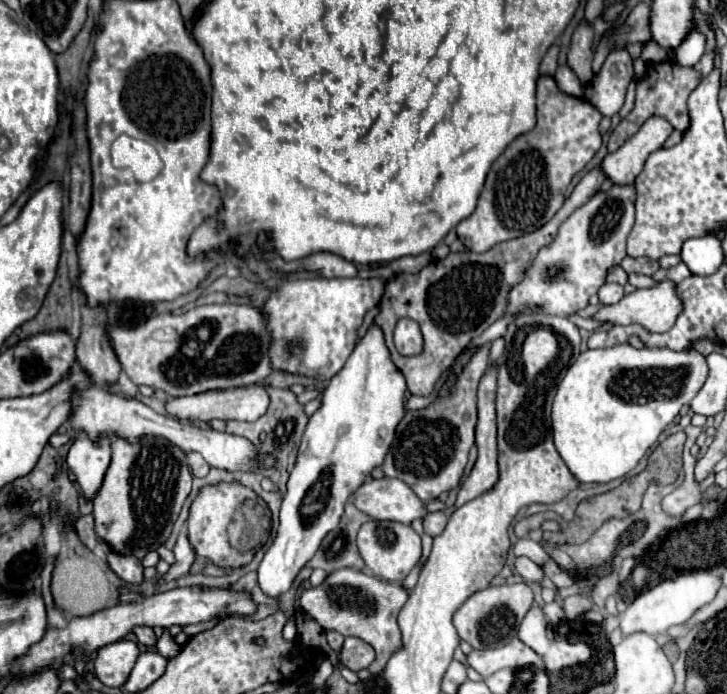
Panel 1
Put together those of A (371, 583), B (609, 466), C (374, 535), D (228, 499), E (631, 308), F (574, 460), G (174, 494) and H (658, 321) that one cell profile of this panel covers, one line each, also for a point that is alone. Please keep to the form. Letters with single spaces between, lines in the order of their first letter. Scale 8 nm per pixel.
A
B F
C
D
E H
G

